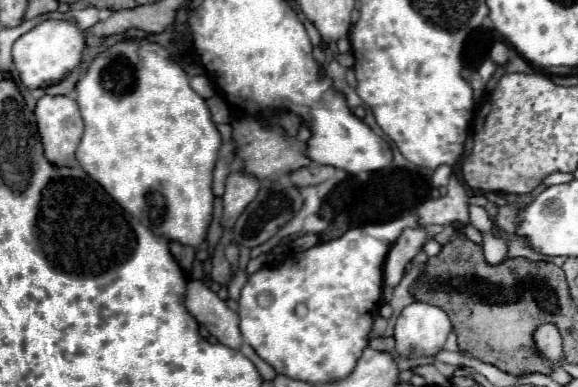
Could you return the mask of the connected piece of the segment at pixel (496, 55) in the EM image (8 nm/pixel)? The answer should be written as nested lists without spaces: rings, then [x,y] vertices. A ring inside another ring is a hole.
[[[496,41],[494,47],[492,47],[492,51],[490,51],[492,61],[496,61],[496,63],[502,65],[502,63],[508,61],[508,55],[510,55],[510,45],[506,41]]]

